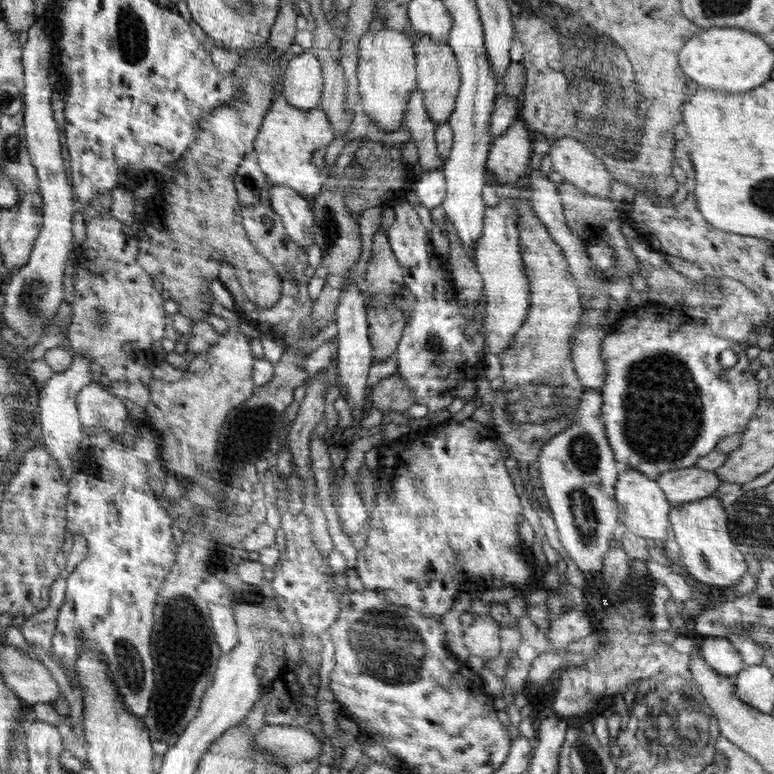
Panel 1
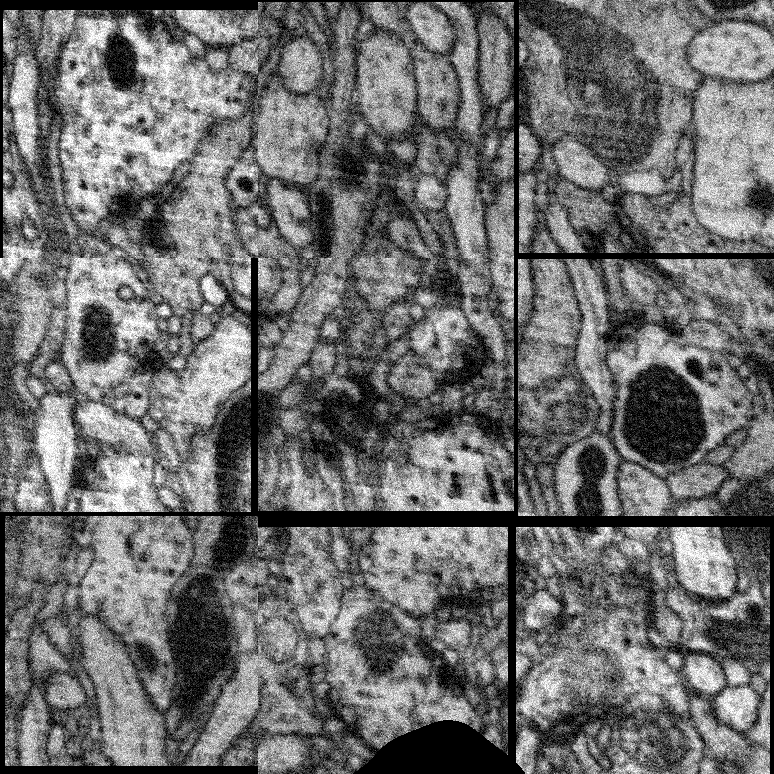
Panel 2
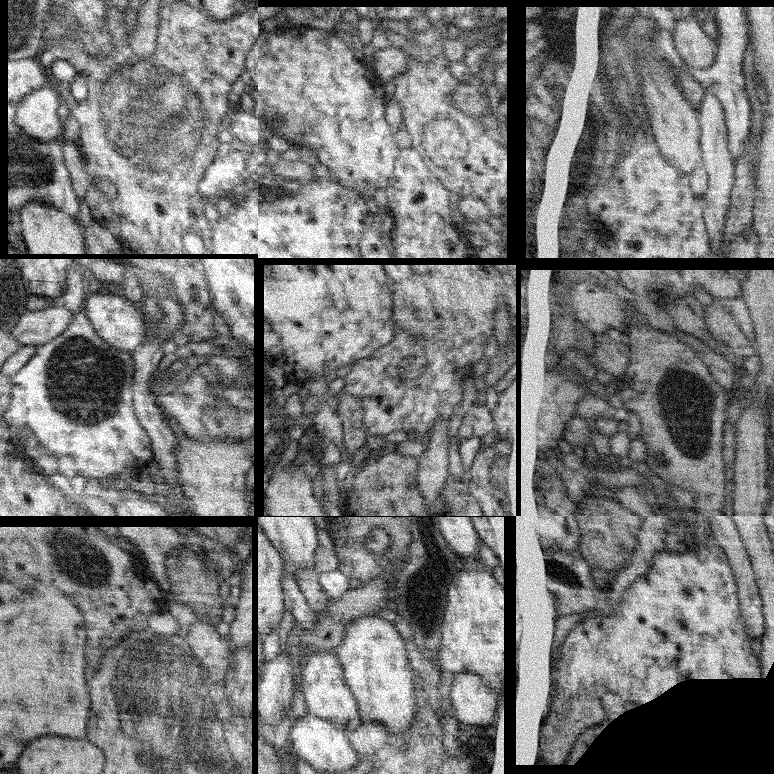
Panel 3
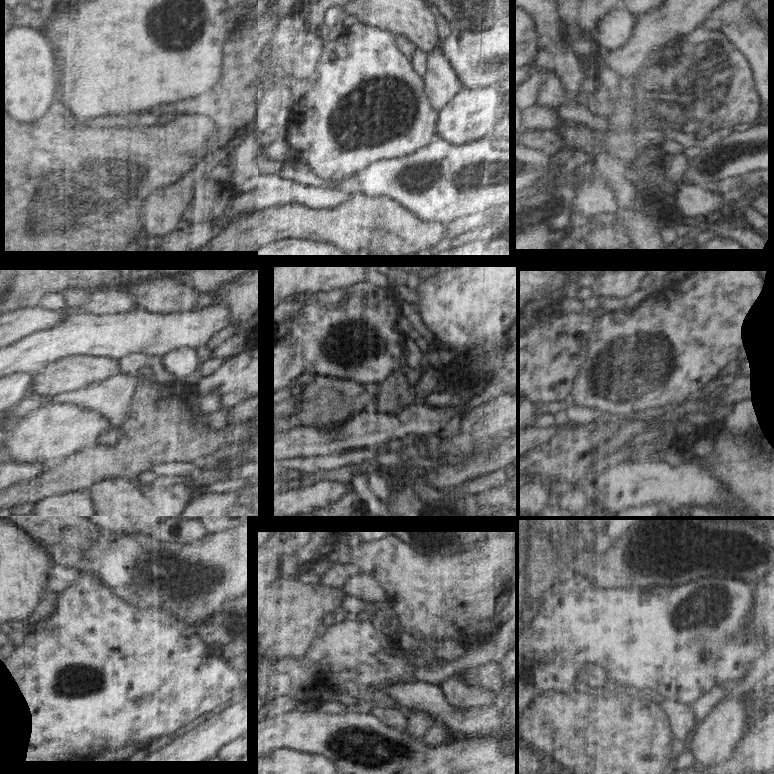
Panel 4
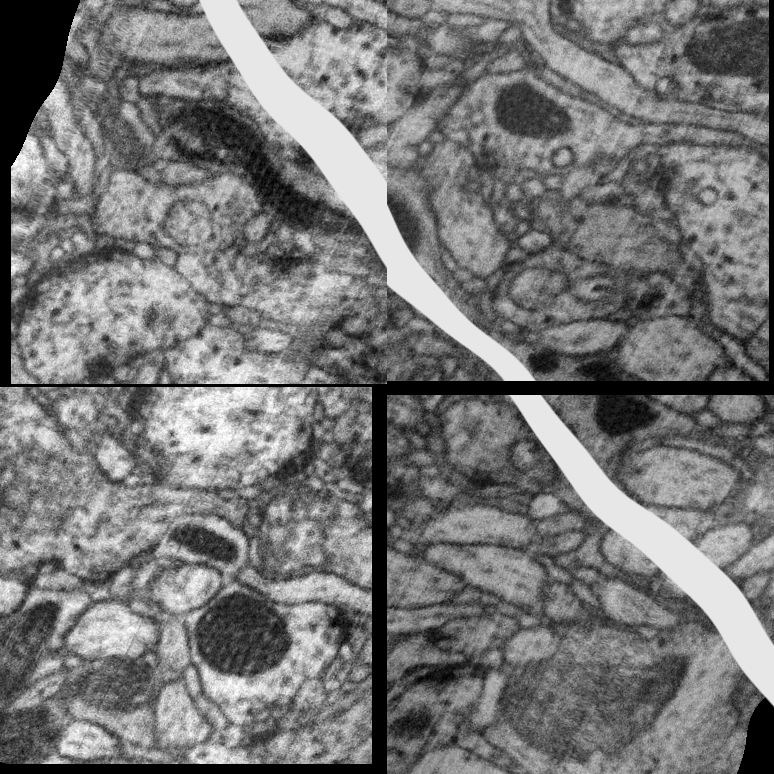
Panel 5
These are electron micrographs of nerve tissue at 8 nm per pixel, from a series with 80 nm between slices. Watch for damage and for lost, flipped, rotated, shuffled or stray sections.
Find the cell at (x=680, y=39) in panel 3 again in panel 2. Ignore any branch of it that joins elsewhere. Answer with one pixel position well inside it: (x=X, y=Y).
(x=65, y=692)

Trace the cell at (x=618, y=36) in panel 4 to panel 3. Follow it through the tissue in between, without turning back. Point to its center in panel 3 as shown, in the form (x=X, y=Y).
(x=37, y=113)

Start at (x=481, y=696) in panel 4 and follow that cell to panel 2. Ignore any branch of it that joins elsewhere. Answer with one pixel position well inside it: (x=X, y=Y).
(x=94, y=420)

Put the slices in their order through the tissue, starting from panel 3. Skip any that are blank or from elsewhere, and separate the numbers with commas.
3, 5, 2, 1, 4

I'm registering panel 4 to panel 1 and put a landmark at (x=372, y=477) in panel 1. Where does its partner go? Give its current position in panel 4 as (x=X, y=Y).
(x=469, y=397)

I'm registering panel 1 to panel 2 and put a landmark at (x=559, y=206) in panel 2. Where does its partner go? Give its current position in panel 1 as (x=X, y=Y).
(x=553, y=203)

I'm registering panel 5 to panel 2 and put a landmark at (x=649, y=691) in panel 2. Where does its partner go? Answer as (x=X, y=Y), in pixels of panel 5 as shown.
(x=3, y=540)

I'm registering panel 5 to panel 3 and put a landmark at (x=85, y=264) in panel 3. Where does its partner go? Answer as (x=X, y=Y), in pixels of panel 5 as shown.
(x=137, y=594)

